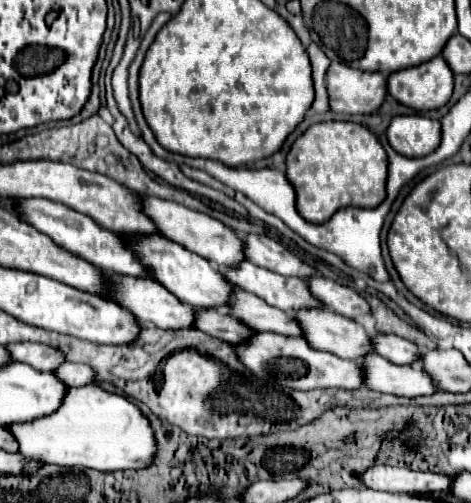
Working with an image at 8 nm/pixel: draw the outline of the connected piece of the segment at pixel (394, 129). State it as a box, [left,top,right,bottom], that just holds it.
[387,115,439,157]

